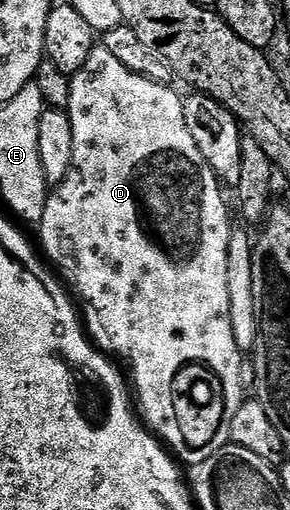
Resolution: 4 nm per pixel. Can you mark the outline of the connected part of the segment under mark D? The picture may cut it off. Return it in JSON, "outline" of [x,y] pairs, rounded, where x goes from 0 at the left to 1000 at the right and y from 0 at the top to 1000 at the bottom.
{"outline":[[[359,88],[321,94],[314,112],[300,112],[300,127],[272,135],[272,143],[245,149],[245,198],[234,206],[245,229],[245,271],[259,275],[259,292],[245,292],[245,331],[231,331],[231,347],[193,361],[166,376],[148,425],[134,439],[141,451],[141,484],[155,490],[152,506],[186,516],[228,549],[252,547],[279,586],[307,604],[286,610],[290,624],[307,624],[300,641],[317,671],[352,690],[393,688],[417,704],[445,710],[459,725],[459,751],[472,757],[466,782],[486,788],[483,812],[583,867],[579,882],[628,910],[676,912],[697,908],[728,888],[790,867],[797,818],[810,818],[824,794],[838,788],[831,775],[831,704],[838,692],[810,676],[810,657],[797,653],[793,592],[783,590],[783,480],[790,478],[790,406],[762,384],[769,373],[745,339],[714,324],[700,300],[686,300],[686,284],[672,284],[672,269],[645,253],[645,237],[631,237],[631,194],[593,178],[593,169],[538,163],[528,155],[493,151],[438,127],[424,127],[390,106],[369,104]]]}

